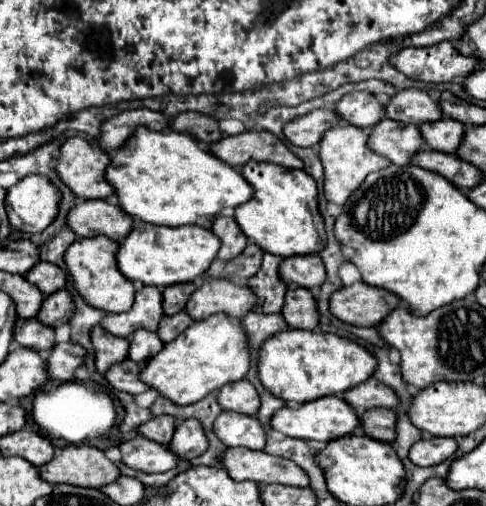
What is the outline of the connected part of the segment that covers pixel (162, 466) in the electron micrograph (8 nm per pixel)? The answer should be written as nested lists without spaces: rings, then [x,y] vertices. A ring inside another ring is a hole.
[[[135,435],[133,439],[119,445],[123,453],[123,461],[139,471],[145,473],[163,473],[175,469],[179,463],[179,455],[173,453],[169,445],[153,443],[143,435]]]

